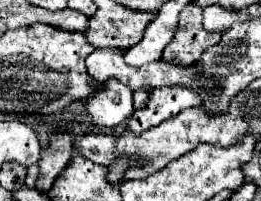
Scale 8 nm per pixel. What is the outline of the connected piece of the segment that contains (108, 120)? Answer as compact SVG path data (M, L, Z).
M108 80L98 92L88 96L86 104L94 128L116 128L120 122L132 116L132 90L118 80Z

